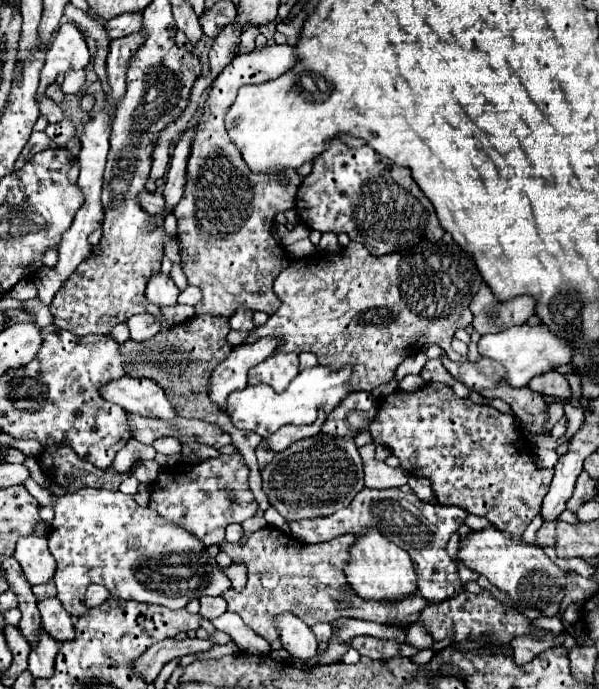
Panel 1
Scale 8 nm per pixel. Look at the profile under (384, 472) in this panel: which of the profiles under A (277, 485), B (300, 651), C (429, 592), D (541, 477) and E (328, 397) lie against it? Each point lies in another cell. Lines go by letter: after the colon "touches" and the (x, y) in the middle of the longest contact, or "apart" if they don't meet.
A: touches (363, 466)
B: apart
C: touches (381, 488)
D: touches (404, 470)
E: apart

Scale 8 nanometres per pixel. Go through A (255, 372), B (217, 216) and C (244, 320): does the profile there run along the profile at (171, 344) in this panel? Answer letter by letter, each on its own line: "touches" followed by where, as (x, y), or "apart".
A: apart
B: touches (212, 315)
C: touches (229, 324)

